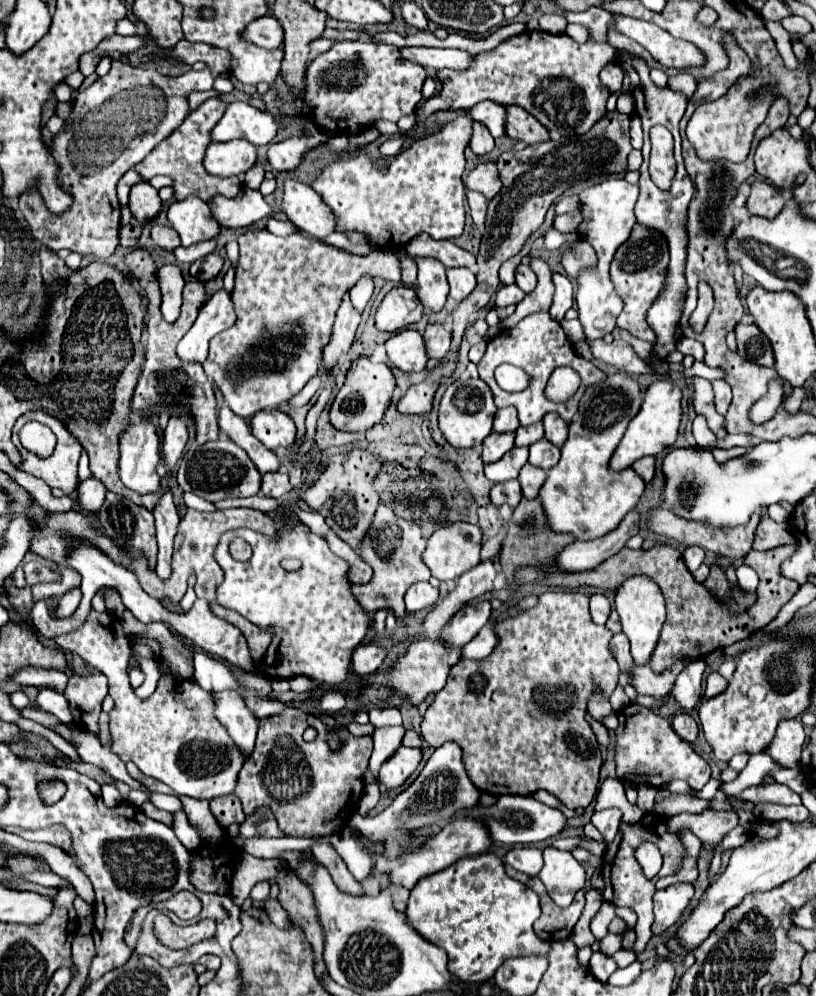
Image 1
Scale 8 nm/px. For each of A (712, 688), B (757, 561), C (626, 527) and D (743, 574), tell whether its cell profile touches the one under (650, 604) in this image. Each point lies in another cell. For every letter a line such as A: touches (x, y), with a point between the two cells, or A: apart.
A: apart
B: touches (664, 605)
C: apart
D: apart

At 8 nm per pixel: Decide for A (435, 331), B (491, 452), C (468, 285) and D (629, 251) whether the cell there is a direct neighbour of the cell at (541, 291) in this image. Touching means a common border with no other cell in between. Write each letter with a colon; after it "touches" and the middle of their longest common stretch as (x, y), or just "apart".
A: apart
B: apart
C: apart
D: apart

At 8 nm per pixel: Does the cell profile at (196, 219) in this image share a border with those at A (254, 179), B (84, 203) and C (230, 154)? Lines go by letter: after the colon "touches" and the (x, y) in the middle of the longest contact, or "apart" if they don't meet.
A: apart
B: apart
C: apart

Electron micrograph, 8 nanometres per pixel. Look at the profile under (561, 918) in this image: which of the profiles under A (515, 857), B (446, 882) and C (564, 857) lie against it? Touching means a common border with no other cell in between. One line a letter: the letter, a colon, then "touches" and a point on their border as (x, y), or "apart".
A: touches (520, 872)
B: touches (538, 902)
C: touches (551, 897)

